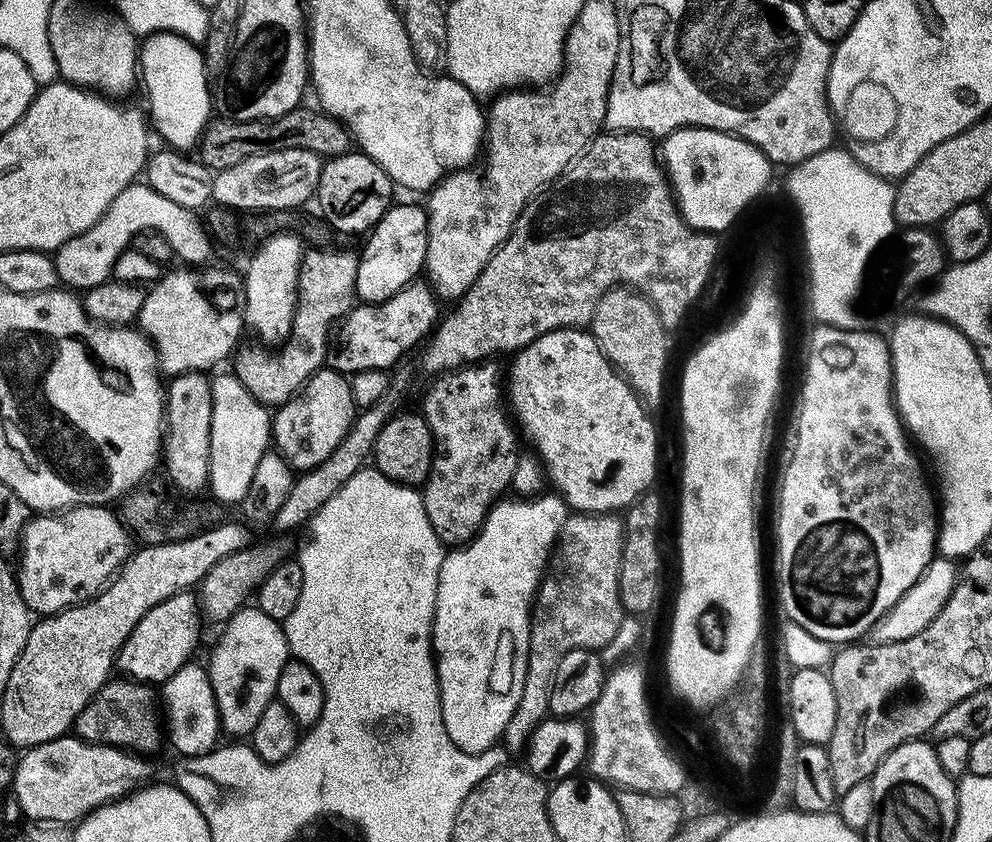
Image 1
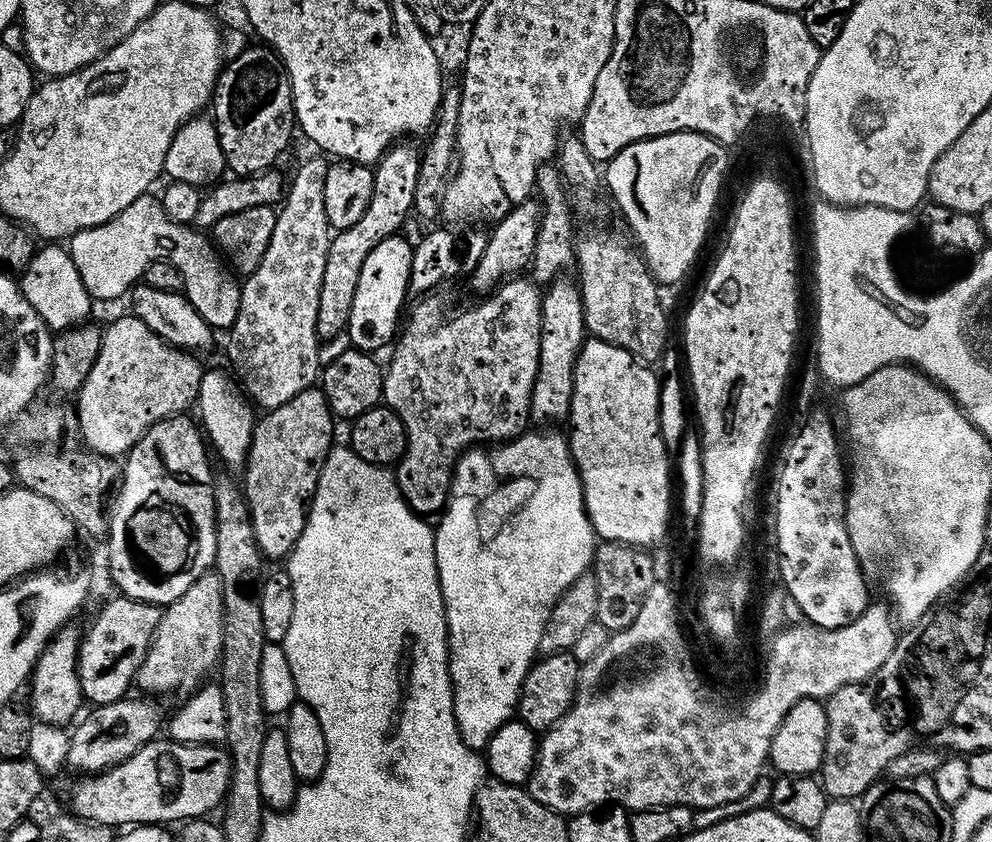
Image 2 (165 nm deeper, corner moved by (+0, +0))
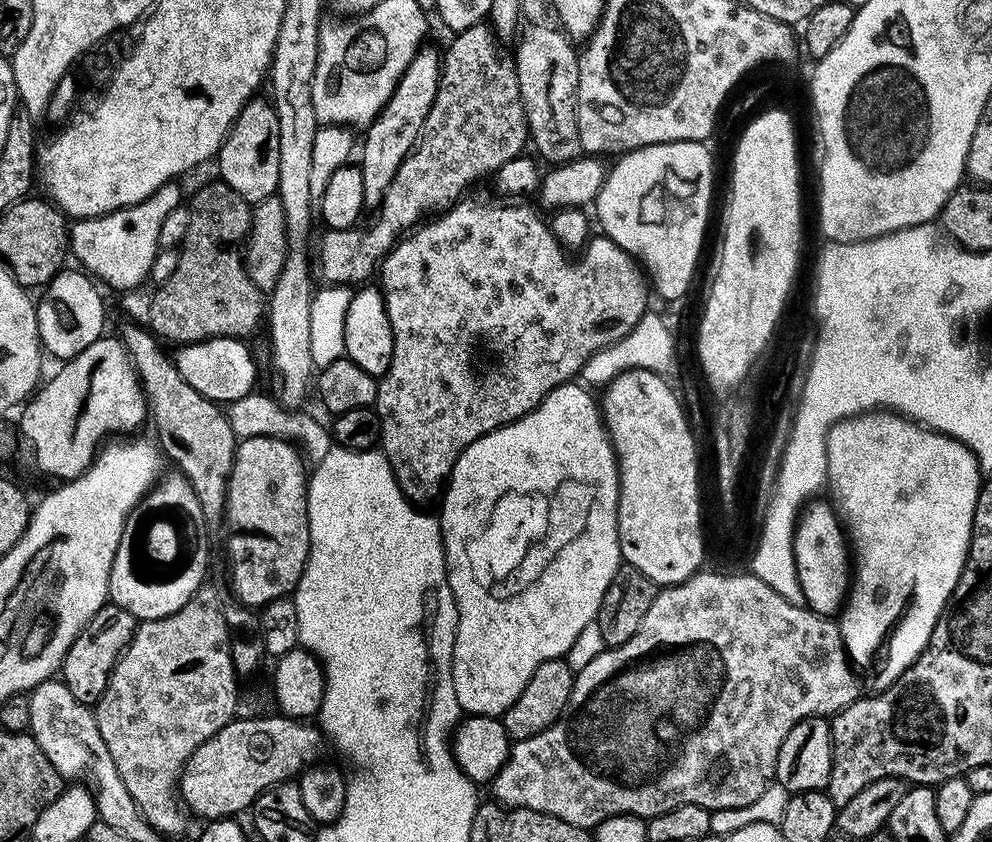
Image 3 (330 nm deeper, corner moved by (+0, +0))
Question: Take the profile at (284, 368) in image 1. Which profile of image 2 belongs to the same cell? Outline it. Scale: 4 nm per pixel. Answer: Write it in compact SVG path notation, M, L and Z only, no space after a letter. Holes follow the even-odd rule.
M397 142L384 153L381 160L376 161L374 194L370 198L370 206L366 206L366 214L362 214L354 226L339 229L329 239L326 271L322 273L322 294L318 294L320 313L316 335L321 341L333 339L347 329L350 306L354 306L354 290L358 290L358 274L362 274L362 266L370 255L370 250L374 250L382 238L397 235L403 229L400 227L407 222L408 215L413 215L422 152L412 144L415 143Z

